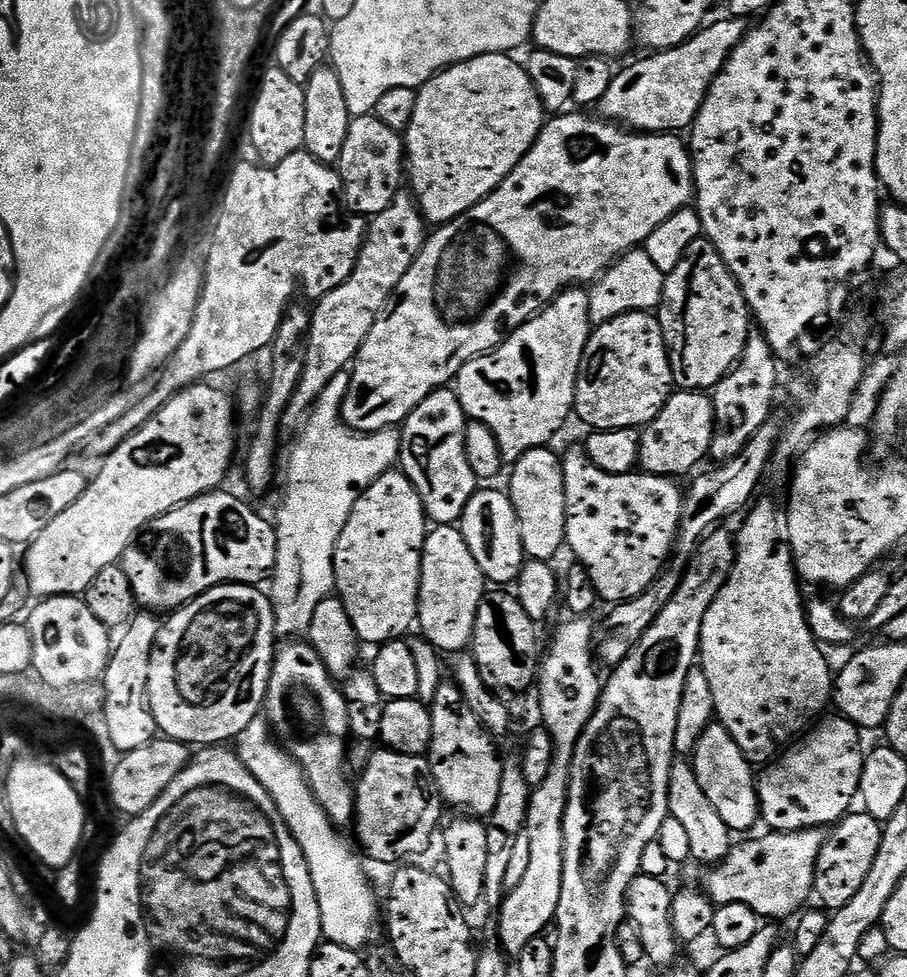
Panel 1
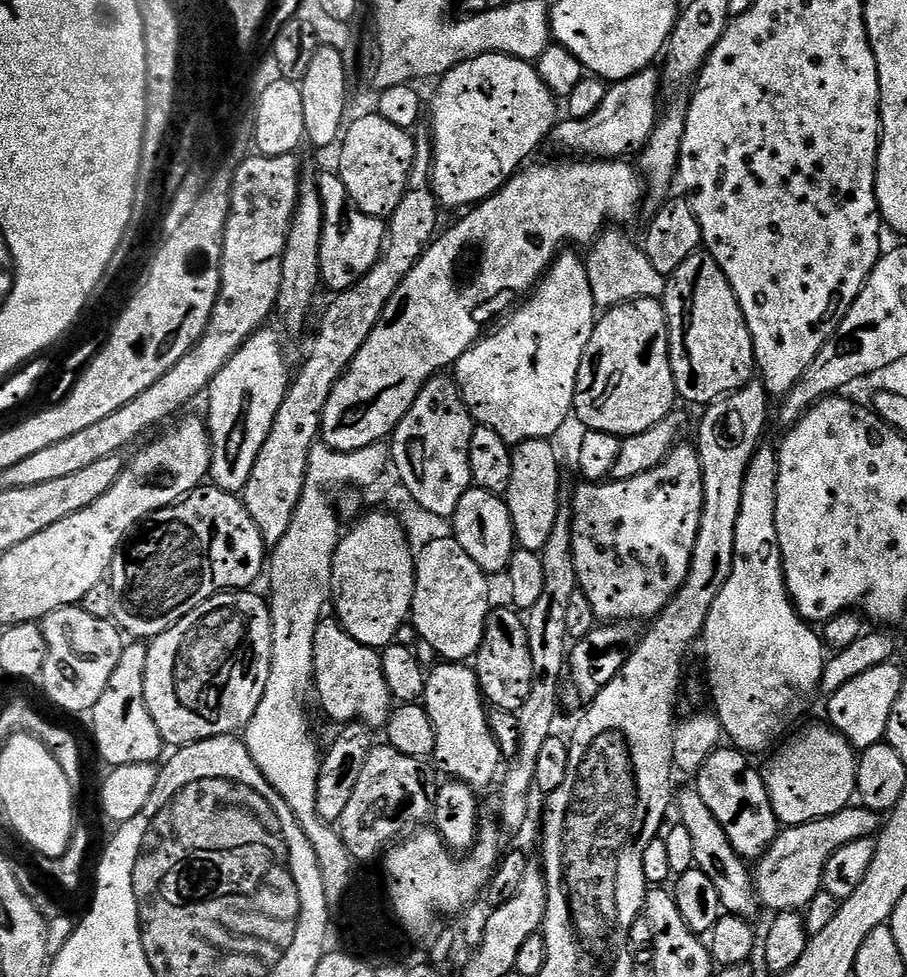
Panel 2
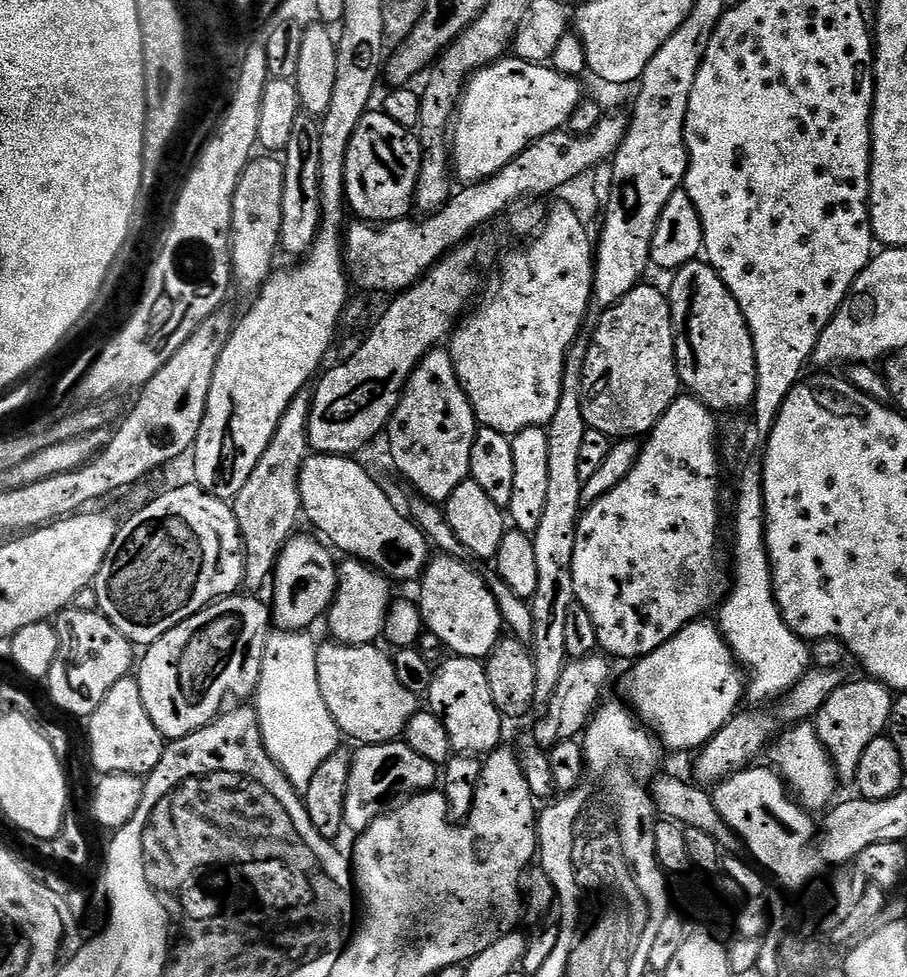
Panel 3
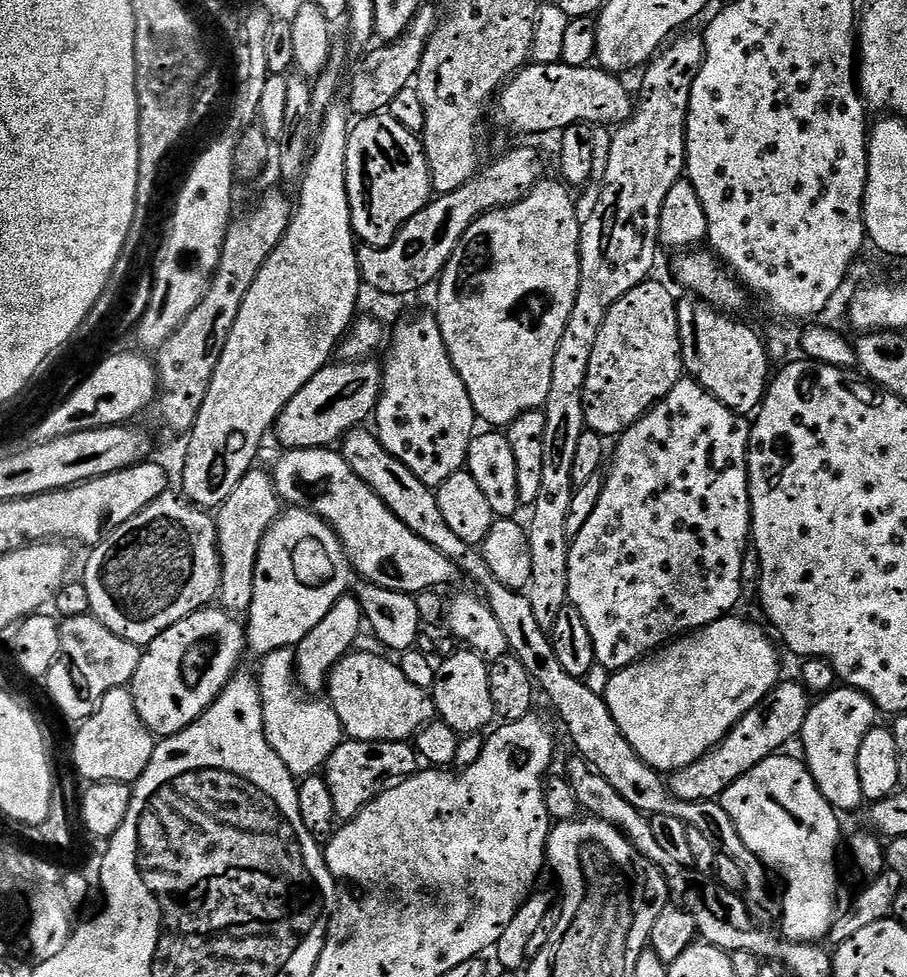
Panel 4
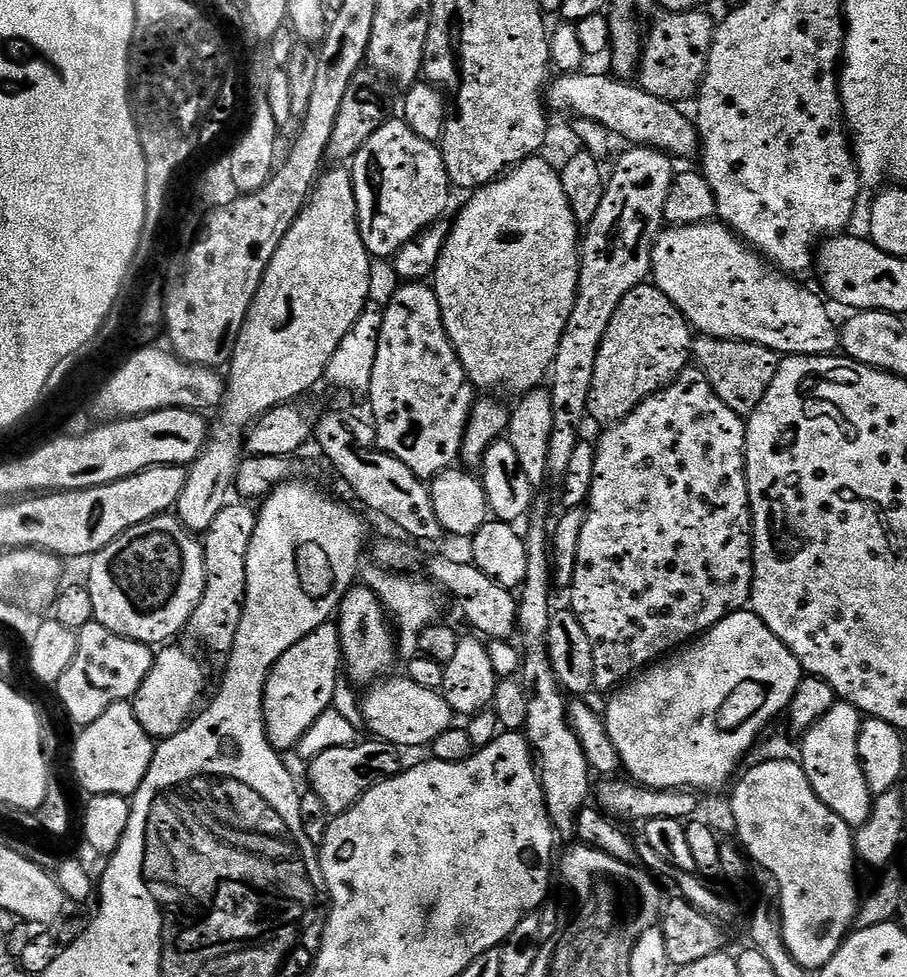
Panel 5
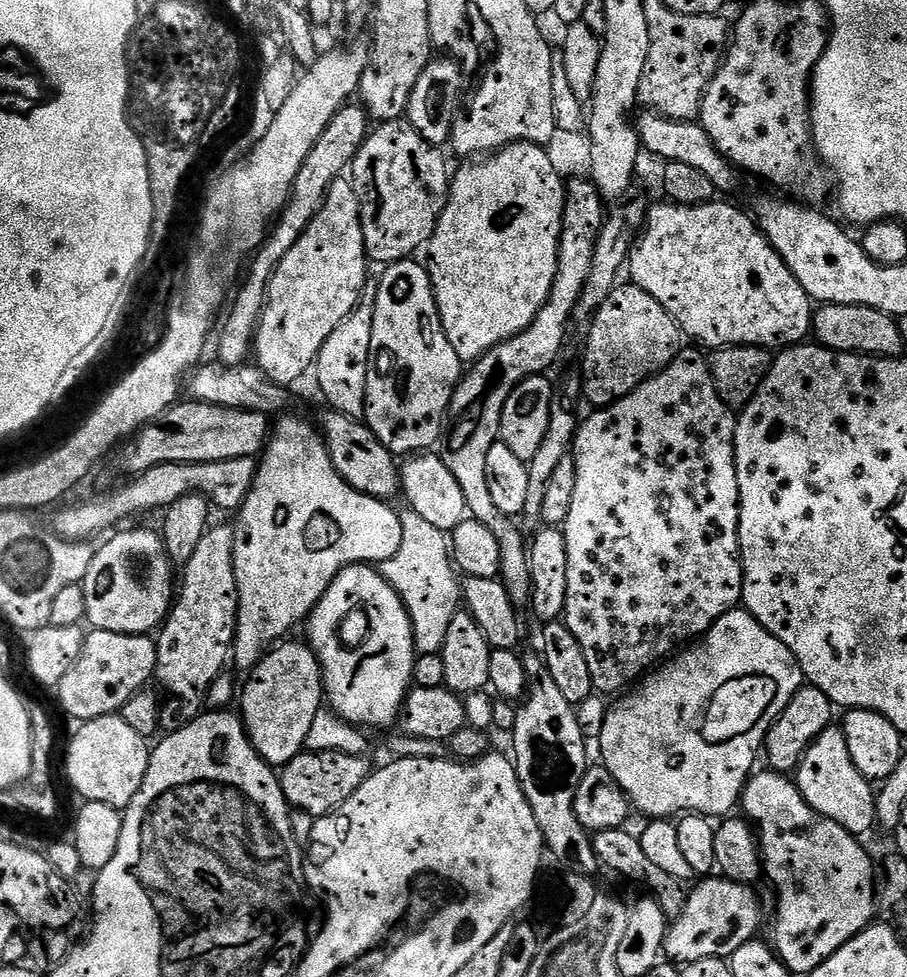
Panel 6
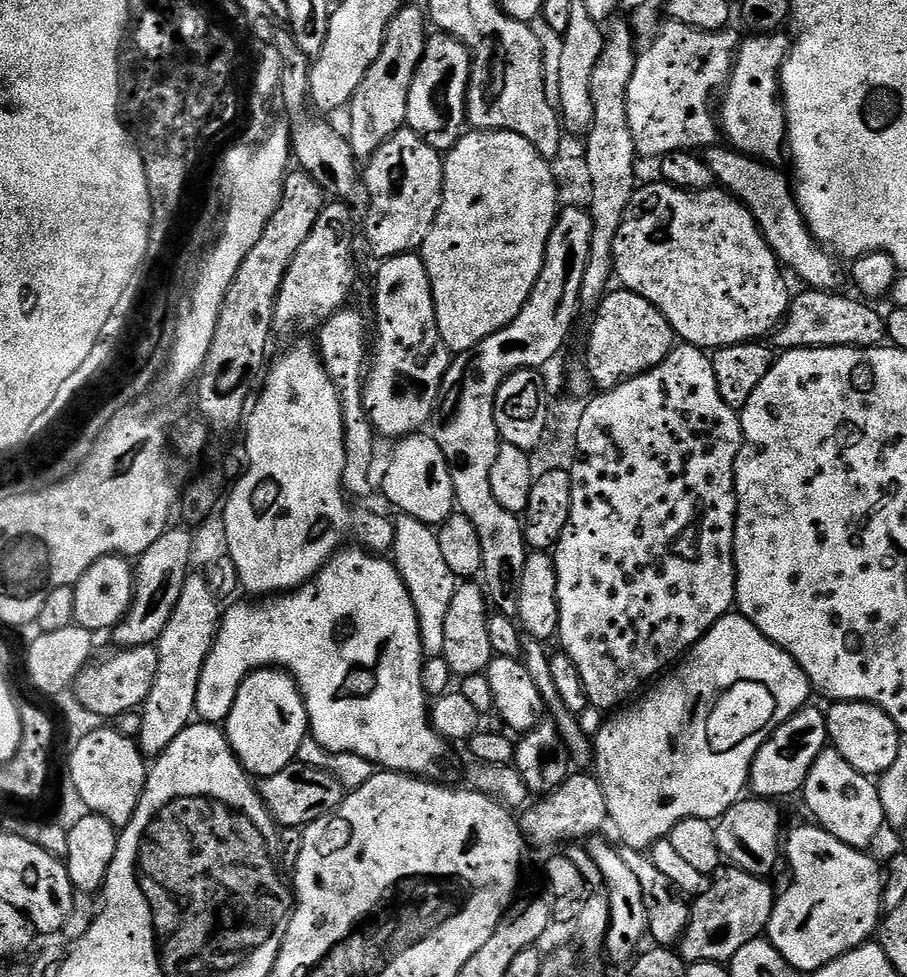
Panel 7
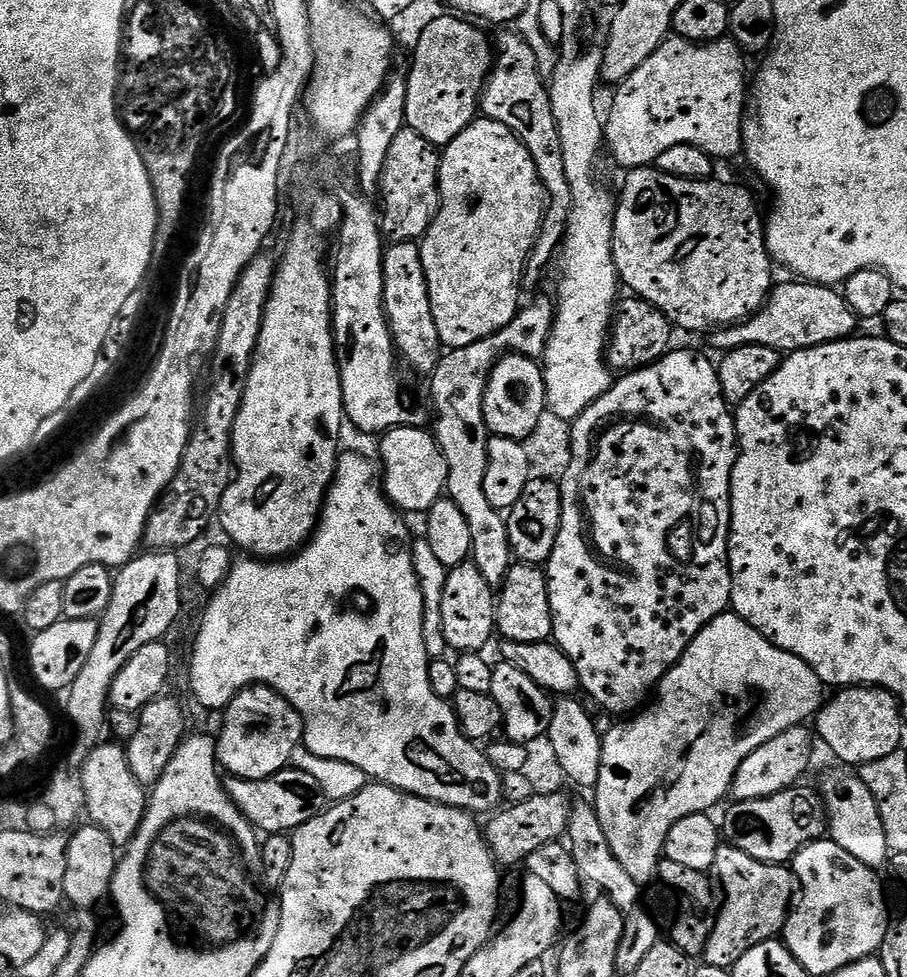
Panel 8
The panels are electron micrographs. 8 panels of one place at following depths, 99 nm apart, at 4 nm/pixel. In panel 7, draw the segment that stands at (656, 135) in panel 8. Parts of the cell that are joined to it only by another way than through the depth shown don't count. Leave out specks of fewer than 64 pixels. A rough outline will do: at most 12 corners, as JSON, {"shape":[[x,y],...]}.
{"shape":[[671,19],[637,57],[639,157],[704,150],[741,36]]}

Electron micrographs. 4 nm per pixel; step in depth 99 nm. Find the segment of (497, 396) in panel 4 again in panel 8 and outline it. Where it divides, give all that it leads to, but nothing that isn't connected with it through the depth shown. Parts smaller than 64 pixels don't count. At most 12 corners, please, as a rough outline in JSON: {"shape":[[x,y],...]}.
{"shape":[[477,118],[440,152],[419,241],[445,349],[522,307],[546,193]]}

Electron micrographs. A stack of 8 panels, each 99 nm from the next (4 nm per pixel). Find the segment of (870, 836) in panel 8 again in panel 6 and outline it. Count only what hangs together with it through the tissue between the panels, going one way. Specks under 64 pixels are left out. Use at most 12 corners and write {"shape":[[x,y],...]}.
{"shape":[[843,727],[805,750],[794,779],[808,805],[857,838],[876,792]]}

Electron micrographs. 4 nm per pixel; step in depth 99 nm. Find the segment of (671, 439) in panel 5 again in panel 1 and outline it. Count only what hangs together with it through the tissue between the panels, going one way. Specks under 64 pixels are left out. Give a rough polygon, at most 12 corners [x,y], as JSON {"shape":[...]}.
{"shape":[[563,453],[566,544],[615,606],[680,534],[682,488]]}

